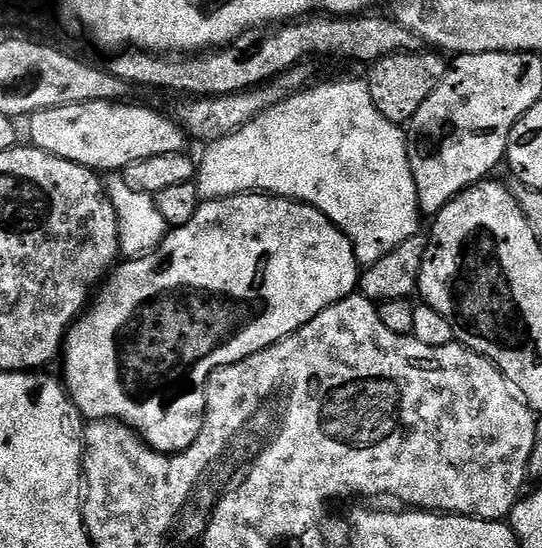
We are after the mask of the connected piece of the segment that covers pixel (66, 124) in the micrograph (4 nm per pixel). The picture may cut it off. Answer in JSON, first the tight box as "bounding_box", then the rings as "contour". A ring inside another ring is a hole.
{"bounding_box":[27,101,186,173],"contour":[[[90,101],[36,111],[27,120],[31,146],[97,173],[120,173],[134,165],[134,161],[146,161],[146,157],[185,153],[186,132],[173,116],[171,119],[152,107],[131,107],[130,104],[128,101]]]}

